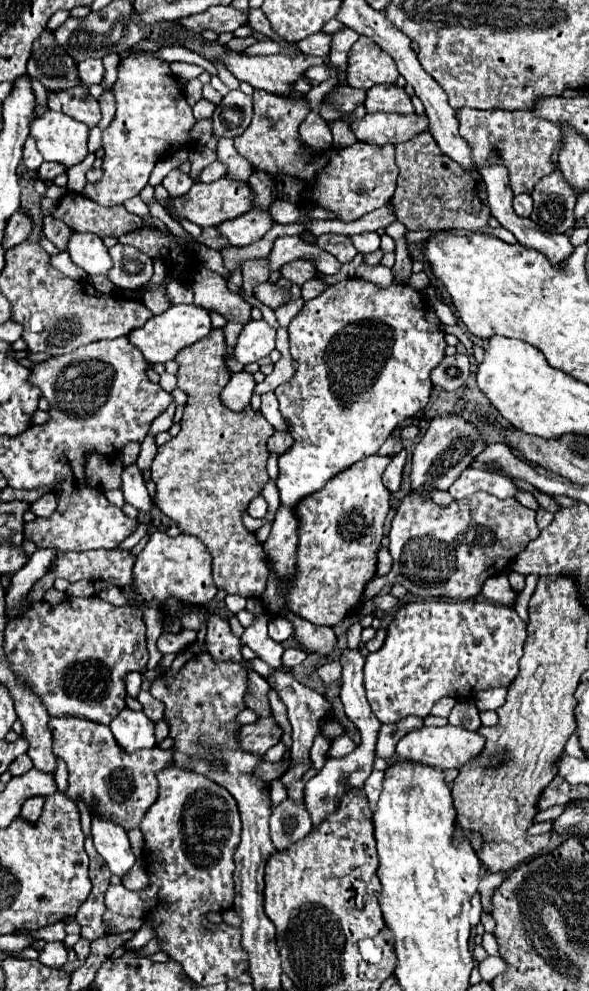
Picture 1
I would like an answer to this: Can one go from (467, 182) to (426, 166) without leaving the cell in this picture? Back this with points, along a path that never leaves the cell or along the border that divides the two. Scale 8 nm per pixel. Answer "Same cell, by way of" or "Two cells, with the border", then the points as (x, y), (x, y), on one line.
Same cell, by way of (444, 173)

